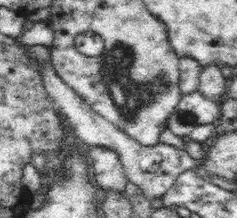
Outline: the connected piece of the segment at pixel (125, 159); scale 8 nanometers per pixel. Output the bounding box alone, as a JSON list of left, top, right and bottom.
[25,46,199,199]

